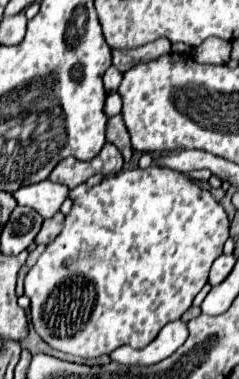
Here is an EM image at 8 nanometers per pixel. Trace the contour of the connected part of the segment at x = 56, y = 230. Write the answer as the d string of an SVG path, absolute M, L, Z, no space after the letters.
M58 212L58 216L54 216L50 220L44 220L42 230L36 236L36 244L50 244L60 234L62 226L64 226L64 214L62 212Z

